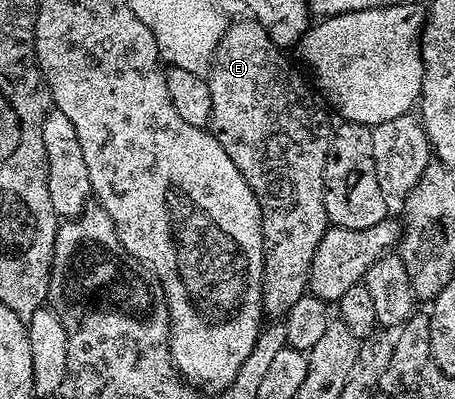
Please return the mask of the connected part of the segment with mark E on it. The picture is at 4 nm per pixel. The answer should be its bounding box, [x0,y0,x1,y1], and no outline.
[206,17,334,317]

